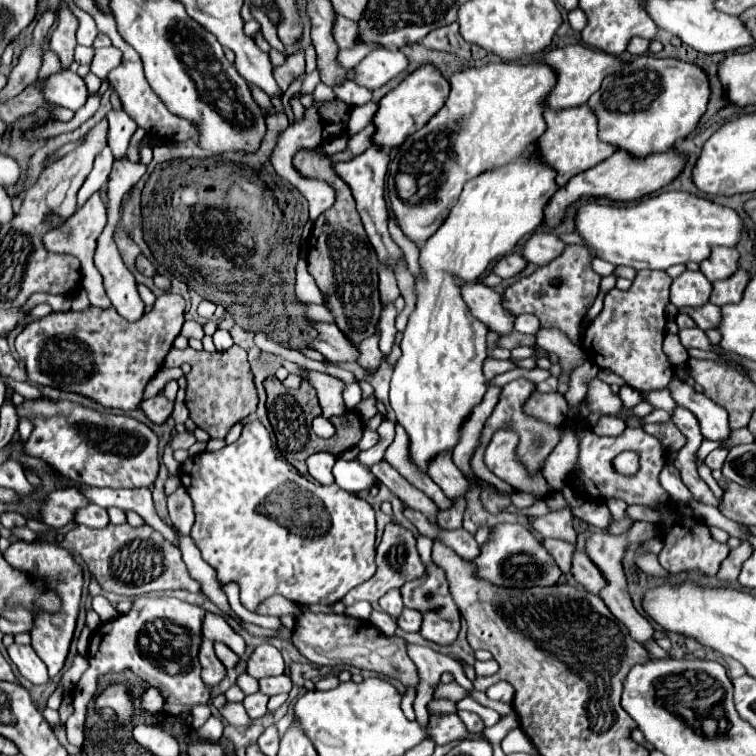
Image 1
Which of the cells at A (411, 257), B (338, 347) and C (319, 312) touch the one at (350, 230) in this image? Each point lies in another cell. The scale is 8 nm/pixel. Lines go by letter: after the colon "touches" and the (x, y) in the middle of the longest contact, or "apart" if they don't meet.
A: apart
B: touches (344, 336)
C: touches (331, 312)

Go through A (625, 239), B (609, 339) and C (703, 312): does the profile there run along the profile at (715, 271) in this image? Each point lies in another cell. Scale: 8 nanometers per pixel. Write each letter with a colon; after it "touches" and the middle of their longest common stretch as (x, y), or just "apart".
A: touches (715, 245)
B: apart
C: apart

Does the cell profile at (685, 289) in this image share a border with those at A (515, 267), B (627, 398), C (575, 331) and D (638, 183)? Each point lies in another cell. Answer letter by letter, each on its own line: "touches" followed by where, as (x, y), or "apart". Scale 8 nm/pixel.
A: apart
B: apart
C: apart
D: apart

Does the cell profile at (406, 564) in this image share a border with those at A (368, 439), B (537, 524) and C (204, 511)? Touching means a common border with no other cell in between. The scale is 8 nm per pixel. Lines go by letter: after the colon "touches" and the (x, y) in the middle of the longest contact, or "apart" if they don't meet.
A: apart
B: apart
C: touches (370, 578)

